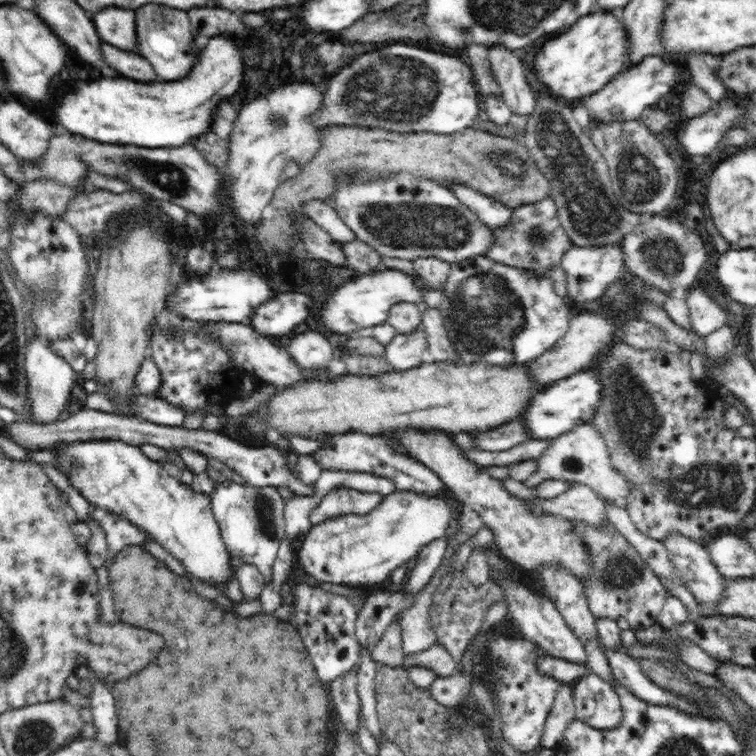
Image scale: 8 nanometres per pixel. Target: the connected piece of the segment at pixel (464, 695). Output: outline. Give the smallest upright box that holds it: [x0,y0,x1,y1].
[428,673,471,707]

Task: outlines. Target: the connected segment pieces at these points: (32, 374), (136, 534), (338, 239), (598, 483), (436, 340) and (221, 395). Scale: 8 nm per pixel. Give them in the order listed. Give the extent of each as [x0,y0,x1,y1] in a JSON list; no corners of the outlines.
[[25,334,77,424],[88,505,146,558],[303,199,357,243],[525,422,629,506],[422,307,461,364],[151,304,246,416]]

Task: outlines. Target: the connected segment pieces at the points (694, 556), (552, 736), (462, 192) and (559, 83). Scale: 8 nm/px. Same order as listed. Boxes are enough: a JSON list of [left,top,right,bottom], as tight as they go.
[[661,533,725,605],[540,684,577,750],[448,184,513,227],[530,11,628,101]]

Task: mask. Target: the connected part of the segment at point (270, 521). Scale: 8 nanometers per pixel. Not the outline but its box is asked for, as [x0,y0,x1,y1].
[210,479,285,584]

